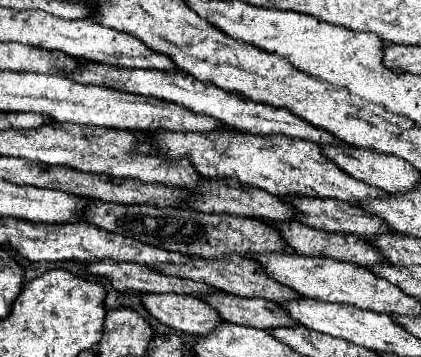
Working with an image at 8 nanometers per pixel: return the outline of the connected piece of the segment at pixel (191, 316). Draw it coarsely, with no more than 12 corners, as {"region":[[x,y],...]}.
{"region":[[141,295],[163,325],[209,335],[225,323],[203,299]]}

